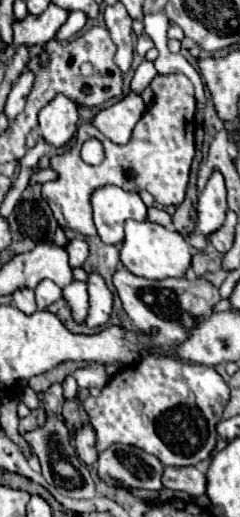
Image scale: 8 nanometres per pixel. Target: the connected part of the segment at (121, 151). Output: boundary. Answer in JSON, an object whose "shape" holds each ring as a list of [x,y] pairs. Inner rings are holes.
{"shape":[[[157,74],[151,82],[151,90],[153,90],[153,102],[143,112],[141,120],[133,130],[131,140],[125,146],[111,142],[91,124],[83,124],[77,128],[75,146],[63,154],[51,156],[49,166],[57,172],[57,180],[43,184],[43,196],[61,228],[93,236],[97,230],[93,224],[91,192],[107,184],[117,184],[123,190],[131,192],[147,190],[161,206],[179,206],[183,202],[191,160],[195,156],[193,84],[183,74],[167,74],[167,76]],[[87,138],[99,138],[105,146],[105,160],[99,166],[89,166],[79,156],[79,148]]]}

